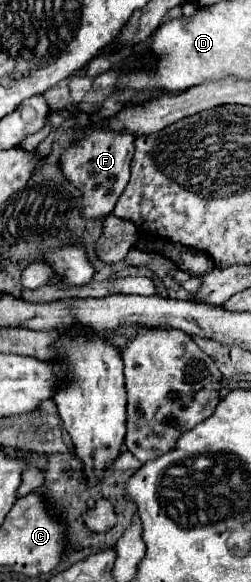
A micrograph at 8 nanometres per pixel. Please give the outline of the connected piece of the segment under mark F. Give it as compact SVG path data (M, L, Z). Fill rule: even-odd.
M88 131L82 143L68 147L60 157L60 171L82 191L80 215L84 219L104 219L114 211L118 197L124 193L130 179L130 161L134 155L134 135L110 135L110 131Z

